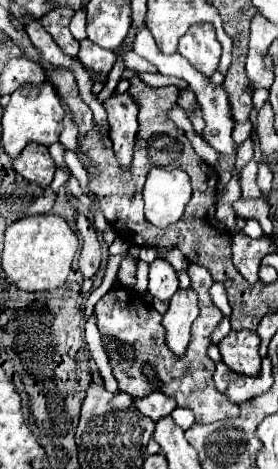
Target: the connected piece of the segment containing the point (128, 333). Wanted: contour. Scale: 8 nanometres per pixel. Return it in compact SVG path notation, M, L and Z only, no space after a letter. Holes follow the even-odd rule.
M189 264L189 278L191 278L191 287L195 288L198 297L198 306L200 308L199 316L193 324L193 332L191 332L191 342L187 346L185 356L175 356L167 346L165 346L165 328L161 324L161 314L157 314L157 310L149 310L147 314L139 314L139 310L135 308L135 298L137 292L131 288L123 288L123 286L115 286L111 288L97 304L95 304L95 318L97 318L97 328L101 332L101 336L109 336L115 342L119 342L121 346L113 352L109 352L109 366L113 370L113 376L119 382L121 392L127 392L133 398L143 398L147 396L151 390L159 390L165 396L171 396L177 400L177 406L183 408L191 408L195 412L195 422L197 424L211 424L217 422L221 418L237 418L239 406L229 402L229 398L225 398L221 392L215 390L213 384L213 370L215 364L207 354L209 348L209 336L215 330L215 326L223 320L221 310L213 304L211 296L209 296L209 286L211 286L211 274L207 272L207 268L199 266L199 264ZM127 348L133 350L133 360L125 362L125 352ZM149 364L155 370L155 376L159 380L159 386L153 384L145 374L143 374L143 366Z

